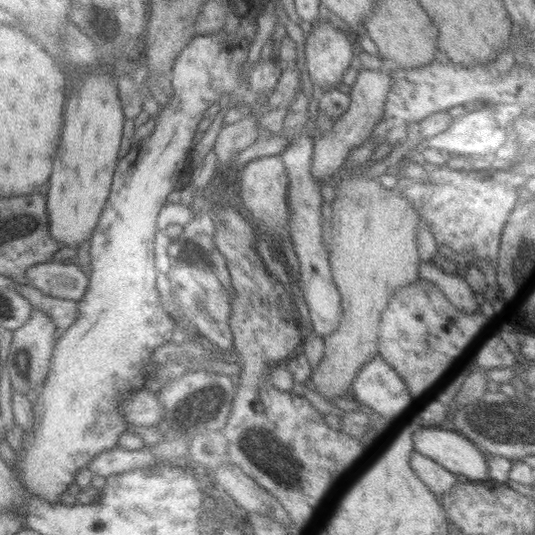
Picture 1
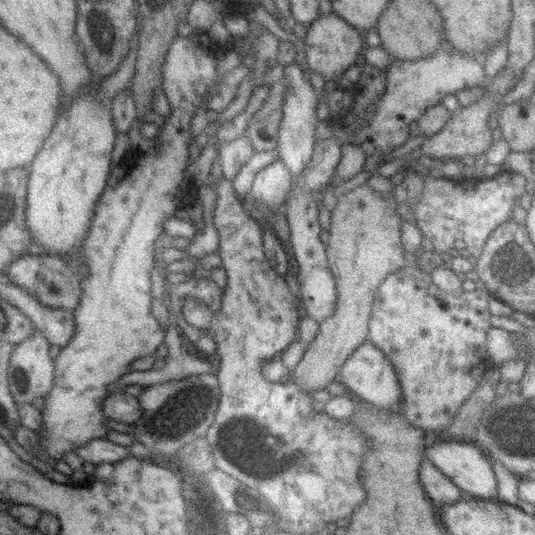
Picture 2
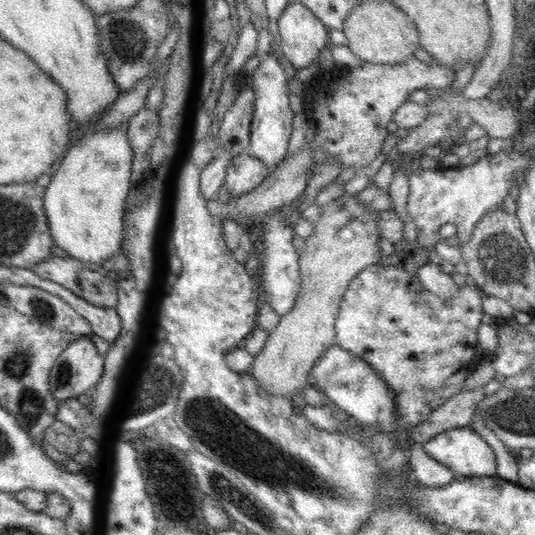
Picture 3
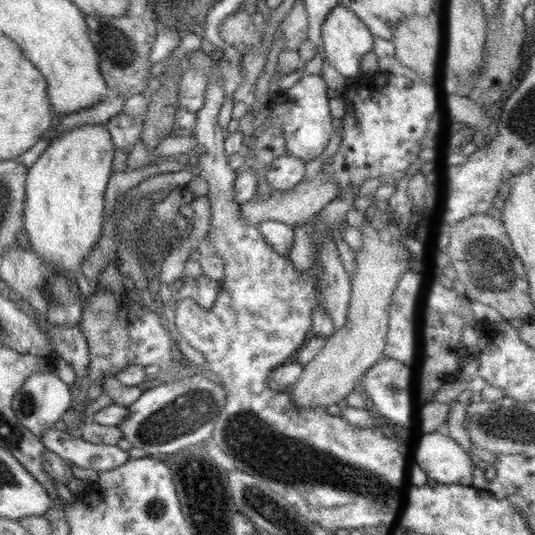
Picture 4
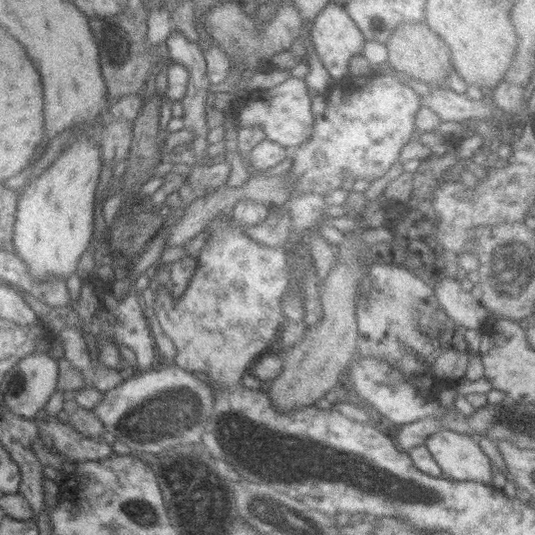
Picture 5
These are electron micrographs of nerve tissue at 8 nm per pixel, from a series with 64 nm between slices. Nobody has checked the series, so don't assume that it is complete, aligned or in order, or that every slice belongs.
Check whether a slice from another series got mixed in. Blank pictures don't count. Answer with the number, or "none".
none

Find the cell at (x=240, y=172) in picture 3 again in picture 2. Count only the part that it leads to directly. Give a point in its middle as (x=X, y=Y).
(x=270, y=187)

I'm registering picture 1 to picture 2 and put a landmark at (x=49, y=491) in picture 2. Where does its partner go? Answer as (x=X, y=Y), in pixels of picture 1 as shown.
(x=49, y=513)

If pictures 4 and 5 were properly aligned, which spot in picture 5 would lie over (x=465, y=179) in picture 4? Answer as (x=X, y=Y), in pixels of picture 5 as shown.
(x=502, y=182)

